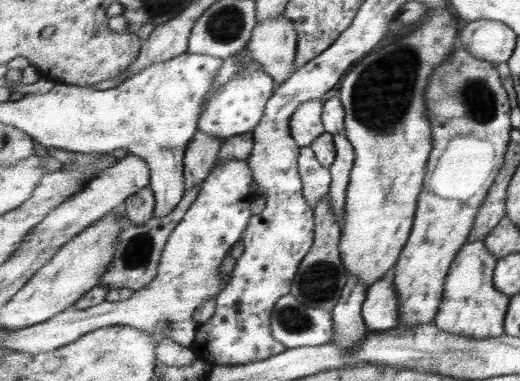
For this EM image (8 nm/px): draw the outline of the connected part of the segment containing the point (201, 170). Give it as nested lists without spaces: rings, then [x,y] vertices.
[[[198,130],[187,148],[184,159],[186,192],[201,186],[220,159],[223,141],[212,134]]]

